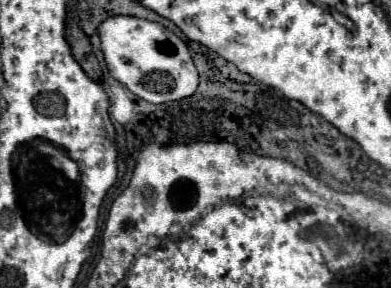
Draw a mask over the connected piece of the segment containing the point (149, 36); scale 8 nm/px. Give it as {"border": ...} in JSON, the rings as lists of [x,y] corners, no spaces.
{"border":[[[112,16],[100,24],[98,34],[110,74],[142,100],[162,104],[188,98],[196,92],[198,70],[188,46],[168,28],[132,16]]]}

